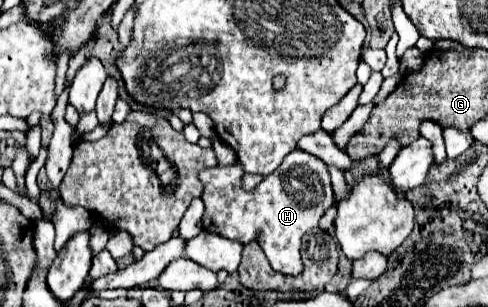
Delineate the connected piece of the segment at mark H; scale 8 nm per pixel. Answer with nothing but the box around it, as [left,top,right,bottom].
[200,149,334,275]

